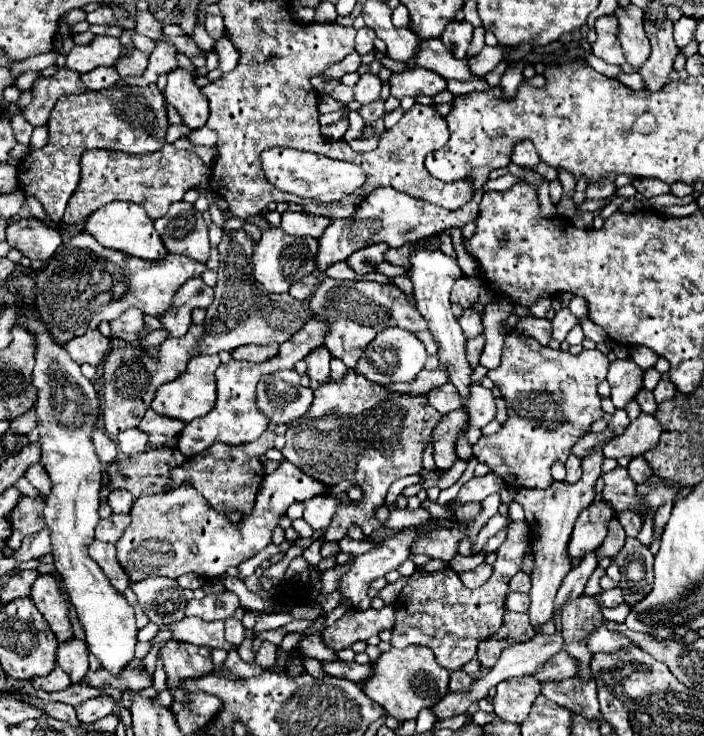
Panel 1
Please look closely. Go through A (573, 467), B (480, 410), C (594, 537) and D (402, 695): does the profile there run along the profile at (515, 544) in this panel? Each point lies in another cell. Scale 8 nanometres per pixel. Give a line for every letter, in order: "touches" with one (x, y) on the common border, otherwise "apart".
A: apart
B: apart
C: apart
D: touches (435, 657)

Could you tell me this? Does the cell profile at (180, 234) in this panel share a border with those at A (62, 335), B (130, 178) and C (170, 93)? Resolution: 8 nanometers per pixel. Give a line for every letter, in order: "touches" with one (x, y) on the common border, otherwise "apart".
A: touches (187, 257)
B: touches (167, 210)
C: apart

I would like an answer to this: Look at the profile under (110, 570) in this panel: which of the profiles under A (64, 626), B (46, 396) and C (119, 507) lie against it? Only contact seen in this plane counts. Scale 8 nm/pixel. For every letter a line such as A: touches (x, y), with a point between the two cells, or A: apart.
A: apart
B: touches (101, 568)
C: apart

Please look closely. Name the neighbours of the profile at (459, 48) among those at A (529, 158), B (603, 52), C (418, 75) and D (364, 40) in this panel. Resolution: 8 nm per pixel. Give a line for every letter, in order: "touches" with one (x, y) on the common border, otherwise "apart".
A: apart
B: apart
C: apart
D: apart

